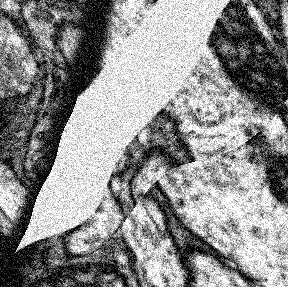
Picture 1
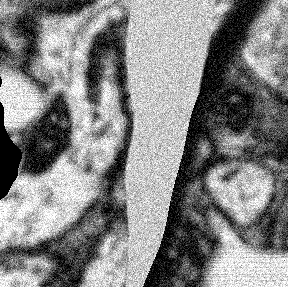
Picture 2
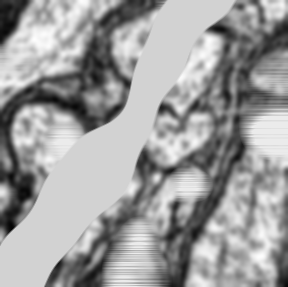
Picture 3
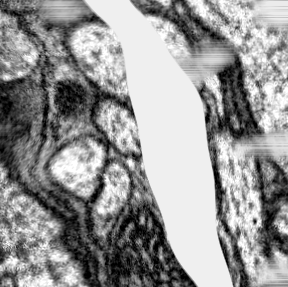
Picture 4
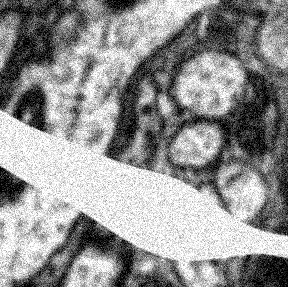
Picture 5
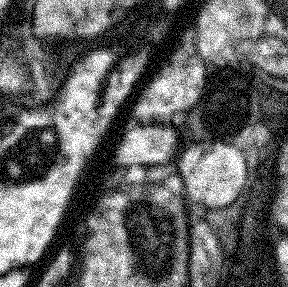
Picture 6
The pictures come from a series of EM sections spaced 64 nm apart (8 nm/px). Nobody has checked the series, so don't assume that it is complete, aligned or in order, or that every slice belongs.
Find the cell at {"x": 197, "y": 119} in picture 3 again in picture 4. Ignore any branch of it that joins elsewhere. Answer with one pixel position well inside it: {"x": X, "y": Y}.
{"x": 119, "y": 125}

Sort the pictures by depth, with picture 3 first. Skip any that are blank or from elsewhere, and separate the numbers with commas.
3, 1, 4, 5, 2, 6

